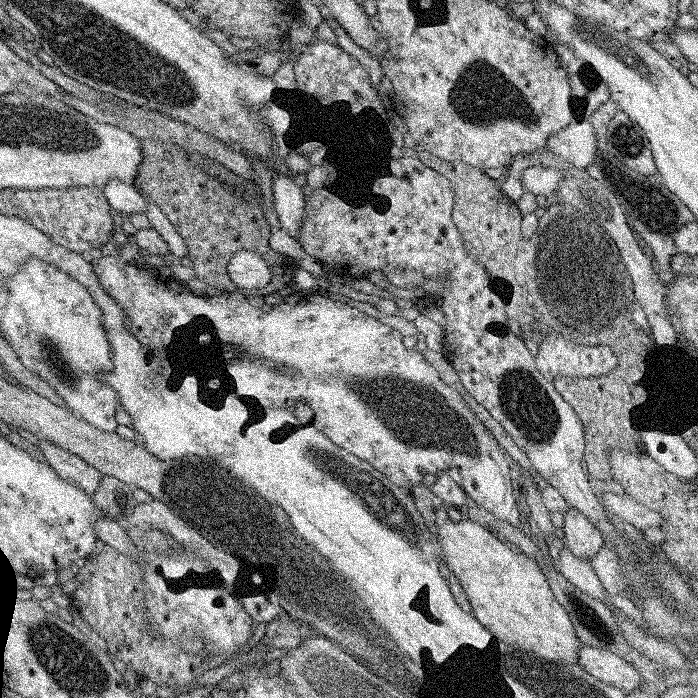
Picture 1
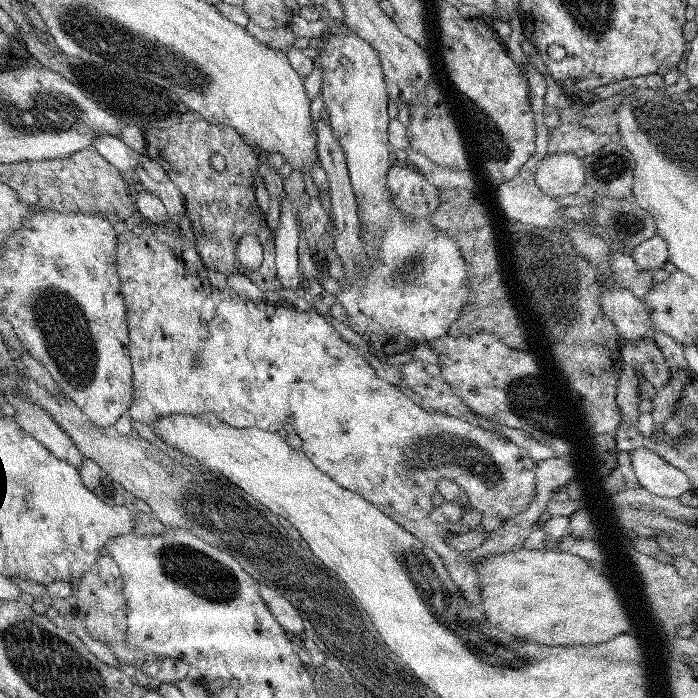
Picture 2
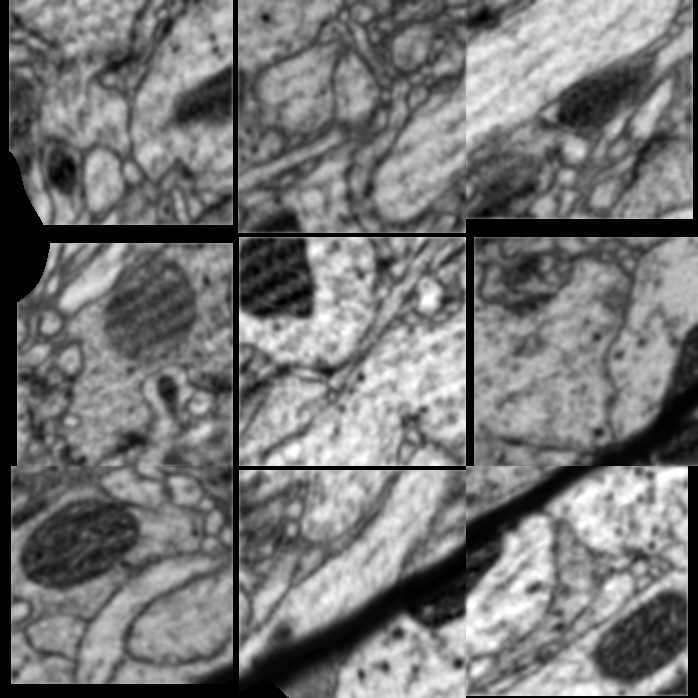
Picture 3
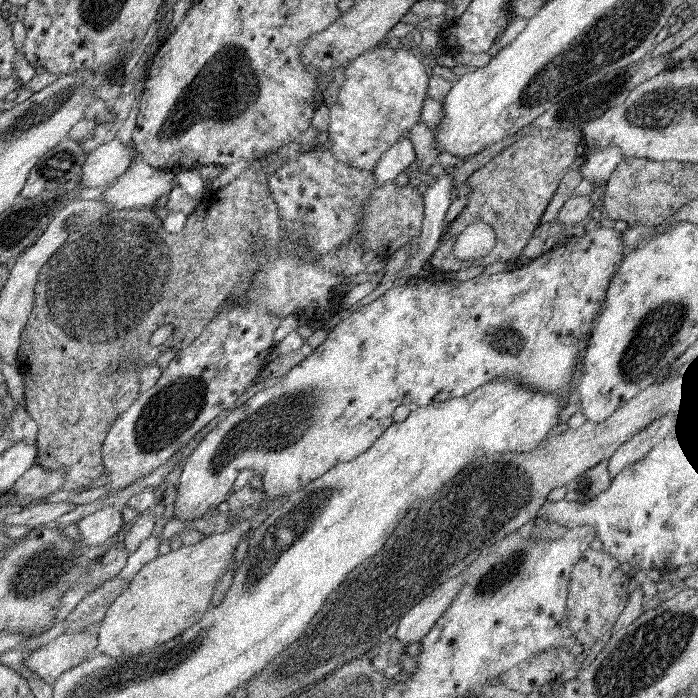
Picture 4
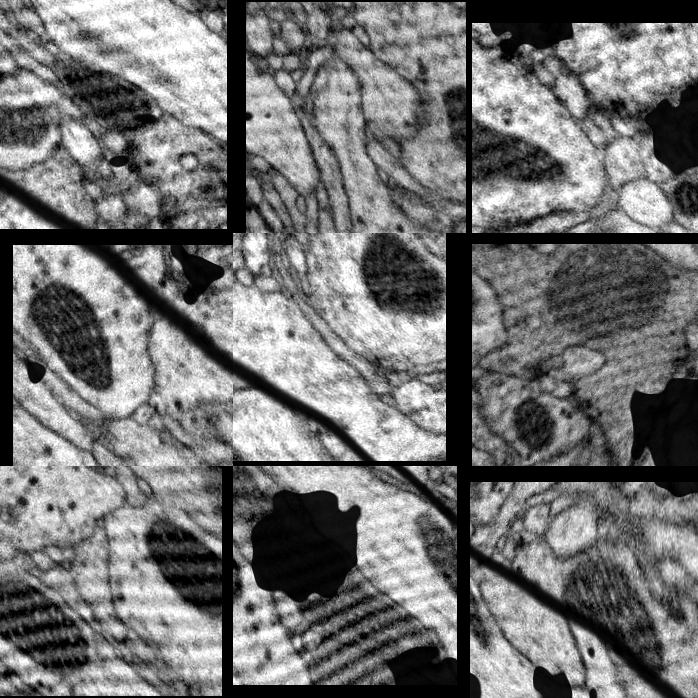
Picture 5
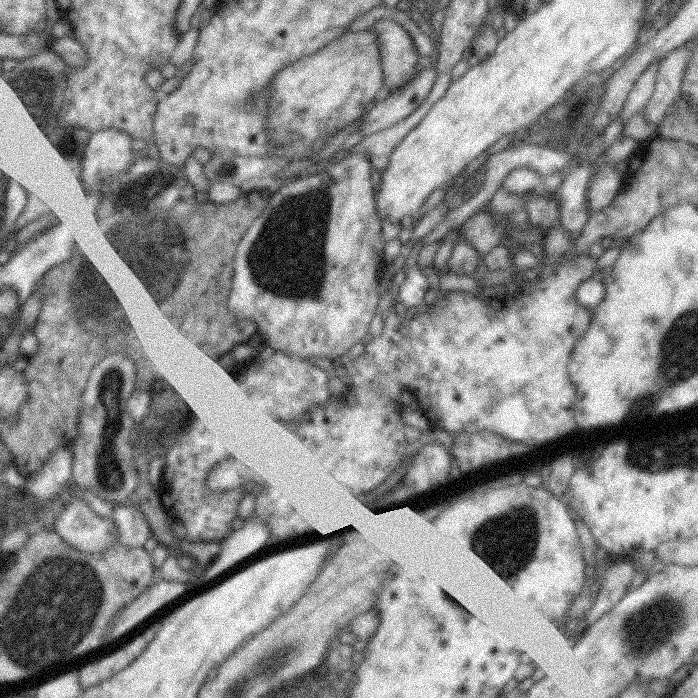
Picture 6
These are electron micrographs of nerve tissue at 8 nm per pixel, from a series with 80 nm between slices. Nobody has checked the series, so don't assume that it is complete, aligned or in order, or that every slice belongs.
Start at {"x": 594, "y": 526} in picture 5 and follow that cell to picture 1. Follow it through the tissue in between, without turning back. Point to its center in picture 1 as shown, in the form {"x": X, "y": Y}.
{"x": 581, "y": 536}

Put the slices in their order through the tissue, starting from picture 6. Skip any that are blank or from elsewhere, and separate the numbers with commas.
6, 3, 5, 2, 4, 1

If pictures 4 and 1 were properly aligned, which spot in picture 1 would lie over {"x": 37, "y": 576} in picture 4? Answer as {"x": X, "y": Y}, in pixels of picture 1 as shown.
{"x": 645, "y": 588}

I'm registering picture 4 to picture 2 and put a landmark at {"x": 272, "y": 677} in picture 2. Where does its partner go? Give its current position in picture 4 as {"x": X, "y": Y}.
{"x": 428, "y": 691}

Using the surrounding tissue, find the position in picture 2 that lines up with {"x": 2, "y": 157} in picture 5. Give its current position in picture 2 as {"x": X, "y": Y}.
{"x": 25, "y": 146}

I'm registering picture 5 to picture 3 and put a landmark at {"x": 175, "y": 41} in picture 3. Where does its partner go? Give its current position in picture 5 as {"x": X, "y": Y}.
{"x": 529, "y": 97}

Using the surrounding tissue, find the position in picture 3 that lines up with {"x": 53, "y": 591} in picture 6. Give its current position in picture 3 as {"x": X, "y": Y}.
{"x": 80, "y": 525}

